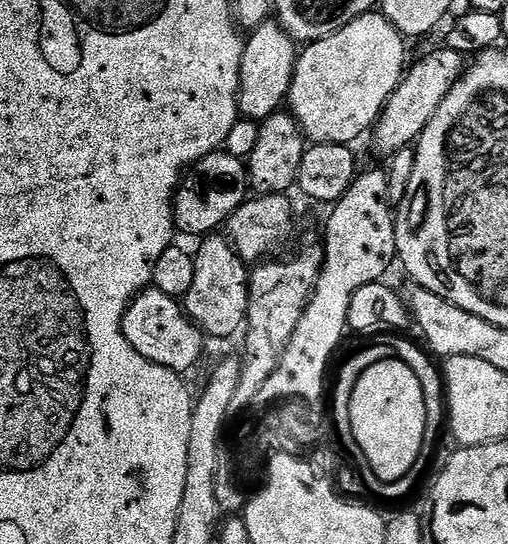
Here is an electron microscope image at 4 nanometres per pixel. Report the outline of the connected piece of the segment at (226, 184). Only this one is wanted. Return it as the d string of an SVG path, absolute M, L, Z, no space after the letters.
M218 151L200 159L191 174L192 178L189 175L182 180L175 195L175 226L182 234L185 232L205 237L224 226L231 215L246 202L249 195L247 168L244 160L226 151Z

